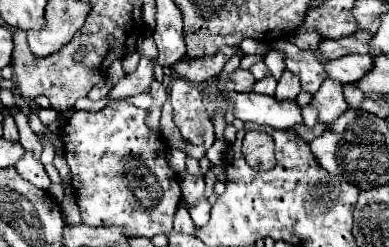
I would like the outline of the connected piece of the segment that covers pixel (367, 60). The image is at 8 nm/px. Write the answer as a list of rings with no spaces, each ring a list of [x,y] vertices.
[[[343,56],[337,60],[327,60],[323,64],[325,72],[329,78],[339,80],[341,84],[349,84],[349,82],[357,82],[359,78],[363,78],[367,74],[367,70],[371,70],[371,56]]]

